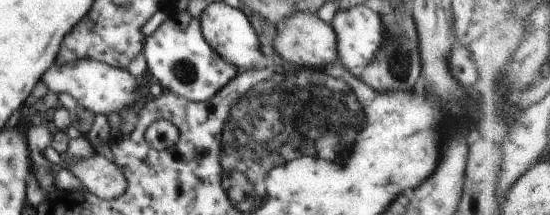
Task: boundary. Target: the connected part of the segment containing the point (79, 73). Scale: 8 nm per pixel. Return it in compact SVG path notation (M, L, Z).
M75 59L73 63L51 65L43 75L43 81L49 87L49 91L57 95L69 94L78 101L81 109L88 109L96 115L108 116L115 111L120 112L121 109L131 107L139 99L140 85L136 77L126 69L112 67L95 59Z

